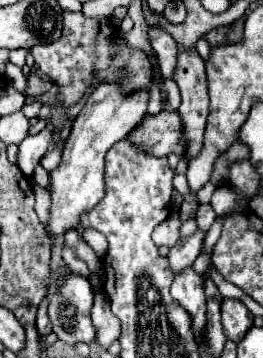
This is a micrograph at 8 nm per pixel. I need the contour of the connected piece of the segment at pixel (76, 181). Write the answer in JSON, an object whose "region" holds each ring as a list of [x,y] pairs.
{"region":[[[98,84],[86,106],[80,110],[72,124],[72,132],[66,140],[64,152],[62,152],[62,162],[60,166],[50,172],[52,176],[52,220],[48,226],[48,234],[64,234],[66,230],[74,230],[80,222],[80,216],[88,210],[92,210],[100,198],[104,196],[104,158],[106,152],[126,138],[148,114],[148,88],[144,90],[134,90],[134,92],[124,92],[120,84]]]}

